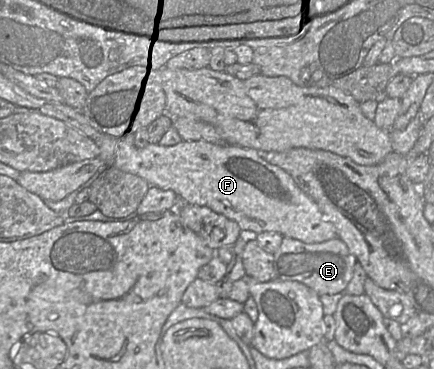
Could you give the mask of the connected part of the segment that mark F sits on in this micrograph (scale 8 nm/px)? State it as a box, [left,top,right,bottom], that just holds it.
[94,133,337,243]

